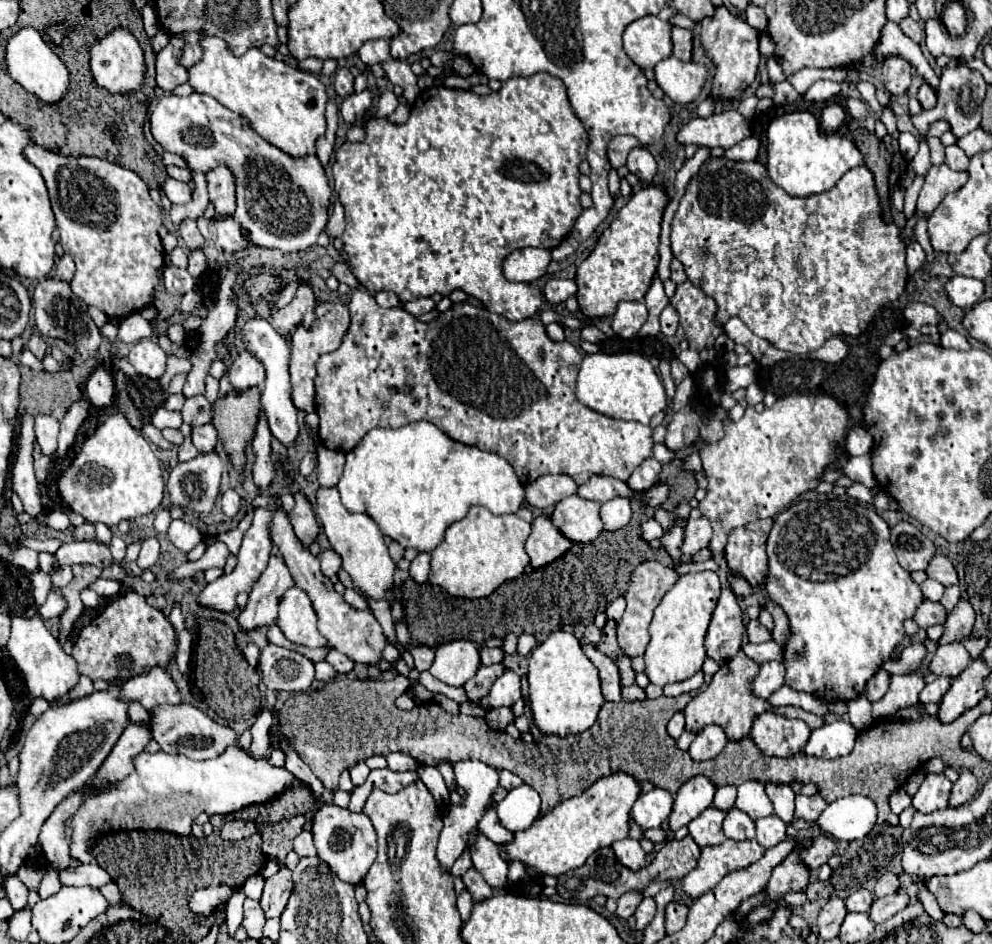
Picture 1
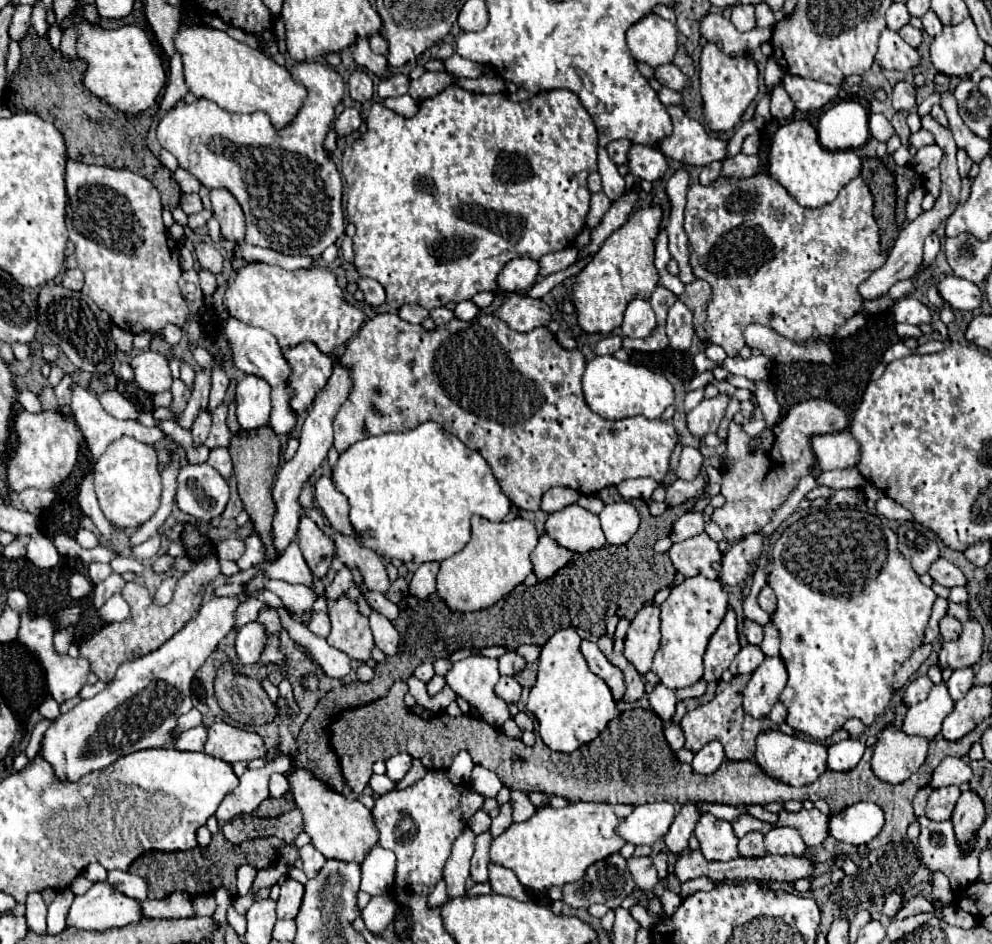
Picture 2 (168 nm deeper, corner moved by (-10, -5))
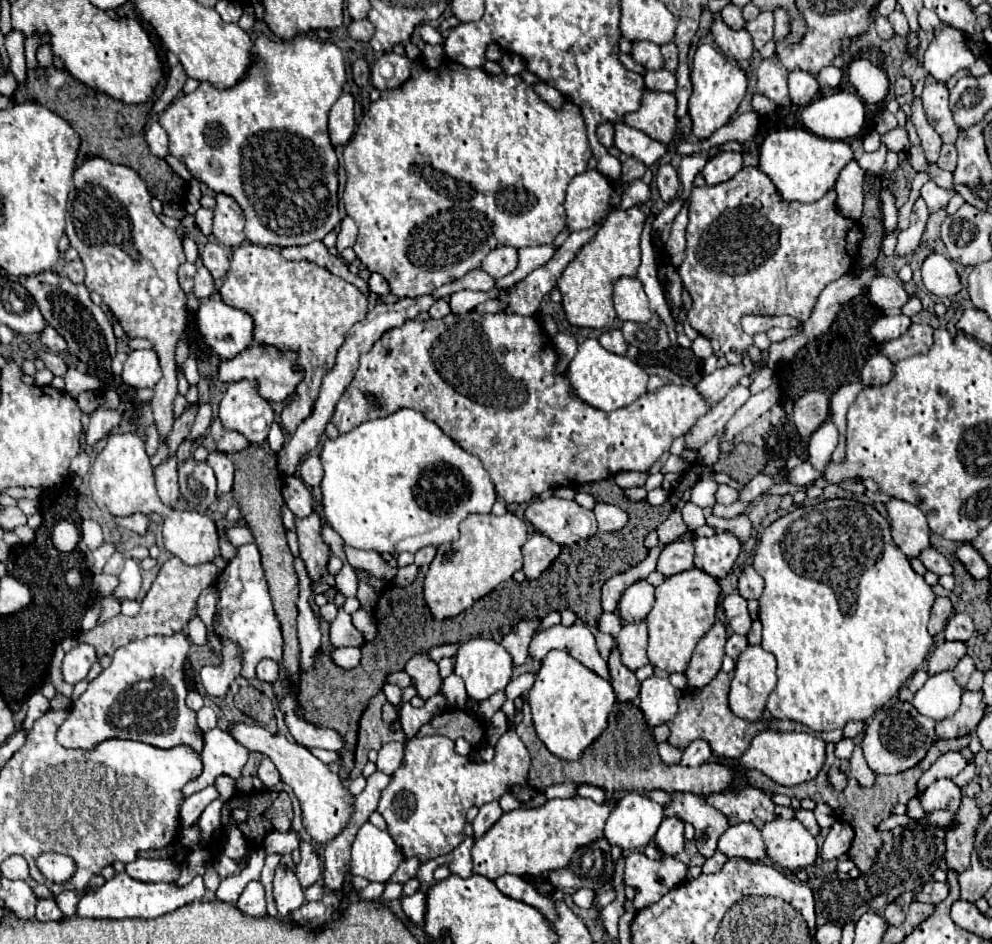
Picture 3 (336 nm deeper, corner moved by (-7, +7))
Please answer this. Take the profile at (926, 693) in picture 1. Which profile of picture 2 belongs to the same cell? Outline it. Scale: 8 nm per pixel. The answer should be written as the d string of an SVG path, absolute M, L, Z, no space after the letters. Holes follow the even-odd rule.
M963 668L963 670L955 670L947 682L947 688L949 688L949 694L953 700L961 700L969 688L973 686L973 672L971 668Z

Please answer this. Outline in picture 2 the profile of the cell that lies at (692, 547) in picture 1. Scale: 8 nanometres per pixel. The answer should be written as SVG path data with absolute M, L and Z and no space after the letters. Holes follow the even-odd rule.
M705 532L681 542L675 542L669 550L669 558L679 574L685 578L703 574L705 578L717 578L721 552Z

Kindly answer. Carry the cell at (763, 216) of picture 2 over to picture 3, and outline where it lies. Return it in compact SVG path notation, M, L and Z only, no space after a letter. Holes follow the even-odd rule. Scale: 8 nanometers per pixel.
M756 166L742 168L730 180L714 186L694 186L688 198L688 220L686 258L678 268L682 284L694 300L688 322L698 334L720 342L720 349L715 353L718 358L730 350L745 353L750 349L753 338L741 329L740 318L746 314L764 316L764 298L770 298L770 316L774 314L772 304L782 304L782 314L806 322L814 312L820 292L850 270L864 238L862 226L838 212L834 190L812 204L788 202L780 196L774 182Z

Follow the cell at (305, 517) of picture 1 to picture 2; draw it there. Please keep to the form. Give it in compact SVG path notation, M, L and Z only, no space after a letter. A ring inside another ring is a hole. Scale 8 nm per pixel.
M301 516L297 540L299 540L303 558L305 558L307 566L311 568L313 576L323 578L327 574L333 554L335 554L333 540L307 516Z

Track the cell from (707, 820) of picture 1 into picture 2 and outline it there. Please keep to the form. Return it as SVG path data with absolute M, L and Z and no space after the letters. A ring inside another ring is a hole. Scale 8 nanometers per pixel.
M709 812L701 814L695 824L695 836L705 860L731 860L739 856L737 838L727 820L719 820Z

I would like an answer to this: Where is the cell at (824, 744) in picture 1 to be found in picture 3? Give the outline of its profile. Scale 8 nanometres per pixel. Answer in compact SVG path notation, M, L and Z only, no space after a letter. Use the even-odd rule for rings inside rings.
M842 738L840 742L836 742L836 756L838 758L850 758L852 756L852 750L854 750L854 742L850 738Z

